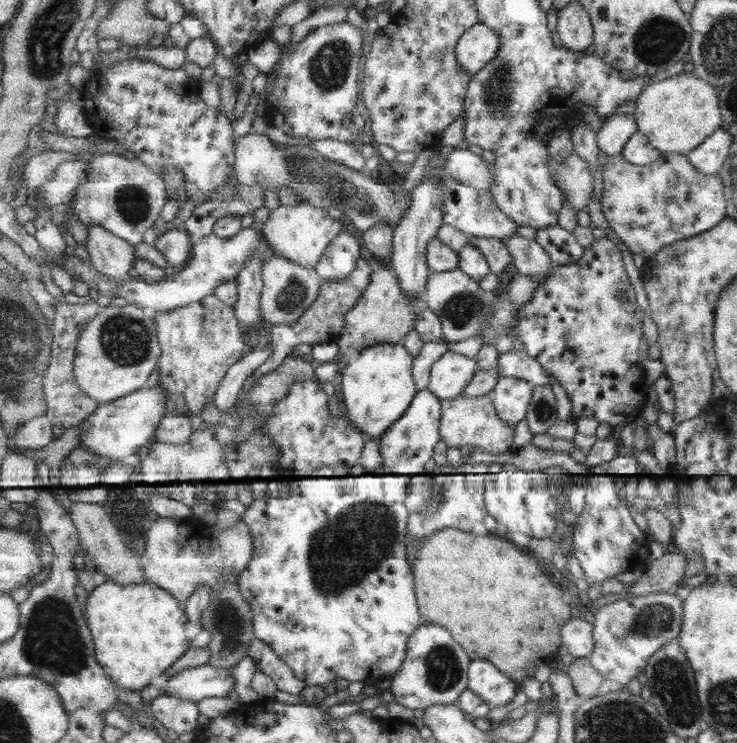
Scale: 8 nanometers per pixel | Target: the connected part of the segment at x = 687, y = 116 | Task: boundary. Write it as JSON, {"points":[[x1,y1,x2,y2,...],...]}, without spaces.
{"points":[[683,72,643,87,635,97,633,115,637,131,660,154,685,155,702,144,721,124,715,90,695,74]]}

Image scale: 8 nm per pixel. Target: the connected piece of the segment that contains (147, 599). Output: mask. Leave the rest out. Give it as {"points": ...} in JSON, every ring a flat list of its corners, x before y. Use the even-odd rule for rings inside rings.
{"points":[[107,580,90,592,84,614,92,630,97,661,109,670,118,688,139,692,153,678,167,674,189,652,191,642,185,636,188,622,185,611,183,603,149,580,129,586]]}

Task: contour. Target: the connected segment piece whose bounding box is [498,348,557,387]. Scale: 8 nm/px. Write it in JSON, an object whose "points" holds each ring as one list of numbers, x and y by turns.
{"points":[[513,349,500,354,498,368,501,376,523,380,533,387,557,383,543,367,521,349]]}

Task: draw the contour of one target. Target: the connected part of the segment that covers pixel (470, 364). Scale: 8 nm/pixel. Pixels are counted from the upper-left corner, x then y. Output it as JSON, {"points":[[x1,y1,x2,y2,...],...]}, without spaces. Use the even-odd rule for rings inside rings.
{"points":[[453,351,446,352,433,365,429,391,441,400,457,398,468,388,479,370,476,356,469,358]]}

